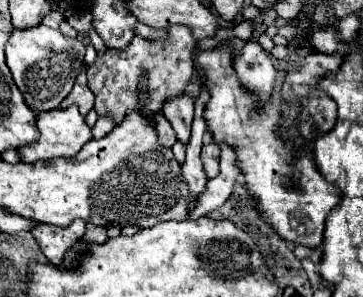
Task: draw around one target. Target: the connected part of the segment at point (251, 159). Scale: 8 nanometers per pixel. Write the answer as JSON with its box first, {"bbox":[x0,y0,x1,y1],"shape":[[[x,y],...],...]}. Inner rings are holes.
{"bbox":[194,47,340,247],"shape":[[[226,47],[212,49],[212,51],[198,51],[194,53],[196,67],[206,73],[206,87],[210,91],[210,101],[204,111],[204,119],[214,133],[214,141],[222,143],[228,141],[236,147],[238,167],[246,177],[248,193],[256,197],[258,207],[264,219],[274,227],[274,231],[292,243],[300,243],[306,247],[318,247],[324,235],[324,223],[330,209],[340,201],[340,191],[334,189],[316,169],[312,155],[302,155],[298,161],[290,151],[282,149],[282,139],[276,135],[278,127],[288,121],[300,121],[300,137],[310,141],[312,127],[310,119],[306,119],[306,111],[300,109],[298,103],[284,105],[280,97],[270,97],[264,107],[256,107],[256,99],[248,93],[234,75],[232,69],[232,55]],[[292,175],[300,175],[298,191],[286,189]],[[292,215],[294,215],[294,231],[292,231]]]}

